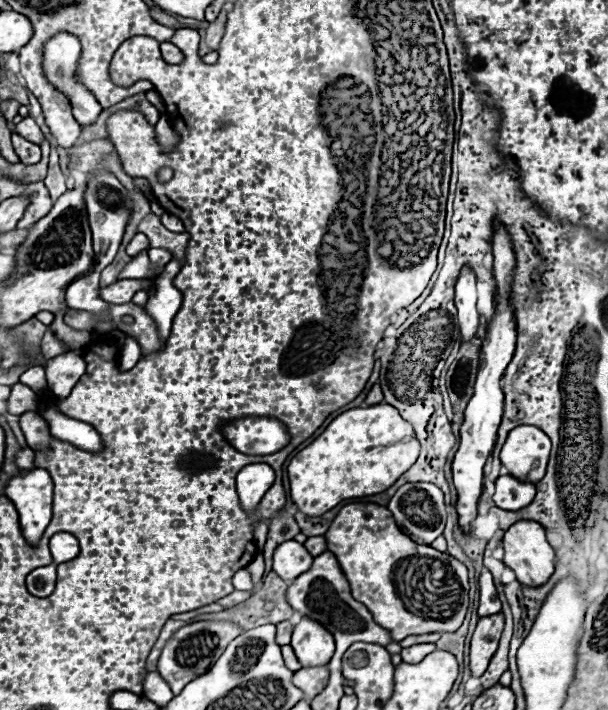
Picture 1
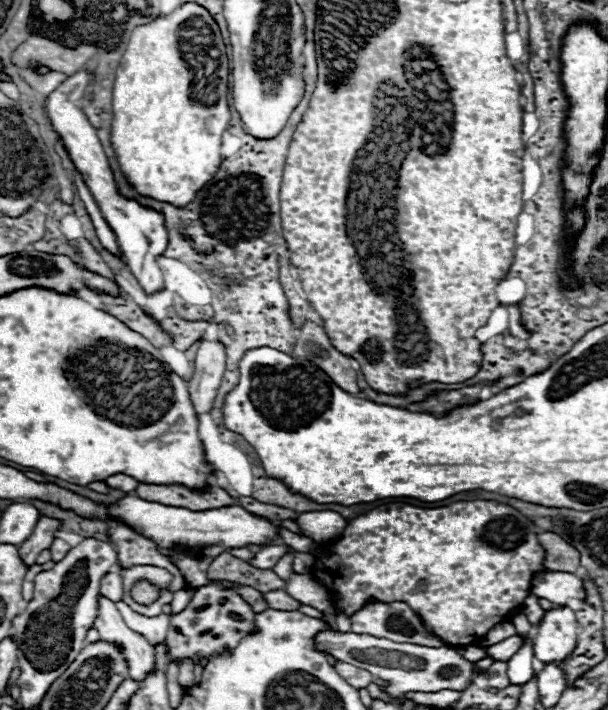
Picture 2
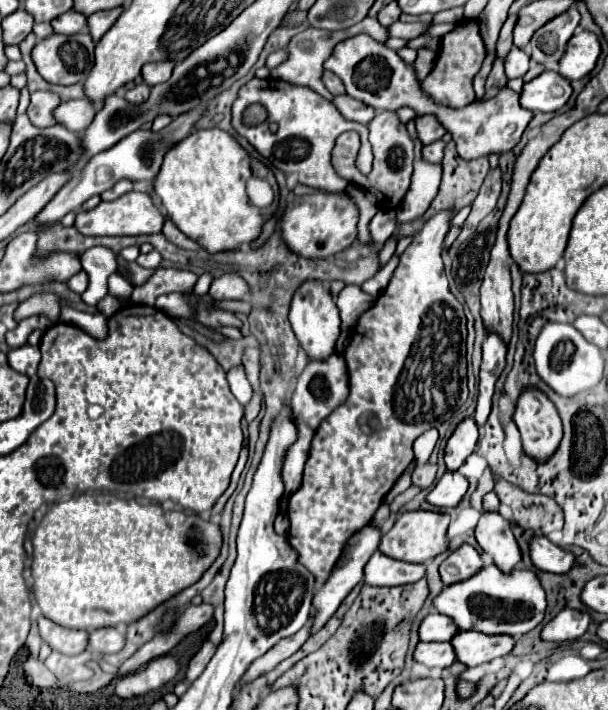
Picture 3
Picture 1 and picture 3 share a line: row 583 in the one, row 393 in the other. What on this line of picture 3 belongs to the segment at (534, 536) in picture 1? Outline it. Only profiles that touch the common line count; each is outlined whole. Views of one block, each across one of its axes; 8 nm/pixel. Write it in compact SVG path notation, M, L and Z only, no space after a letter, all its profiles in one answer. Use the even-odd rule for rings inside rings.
M534 386L520 392L514 422L520 430L524 452L536 460L548 460L562 440L562 422L556 406Z

